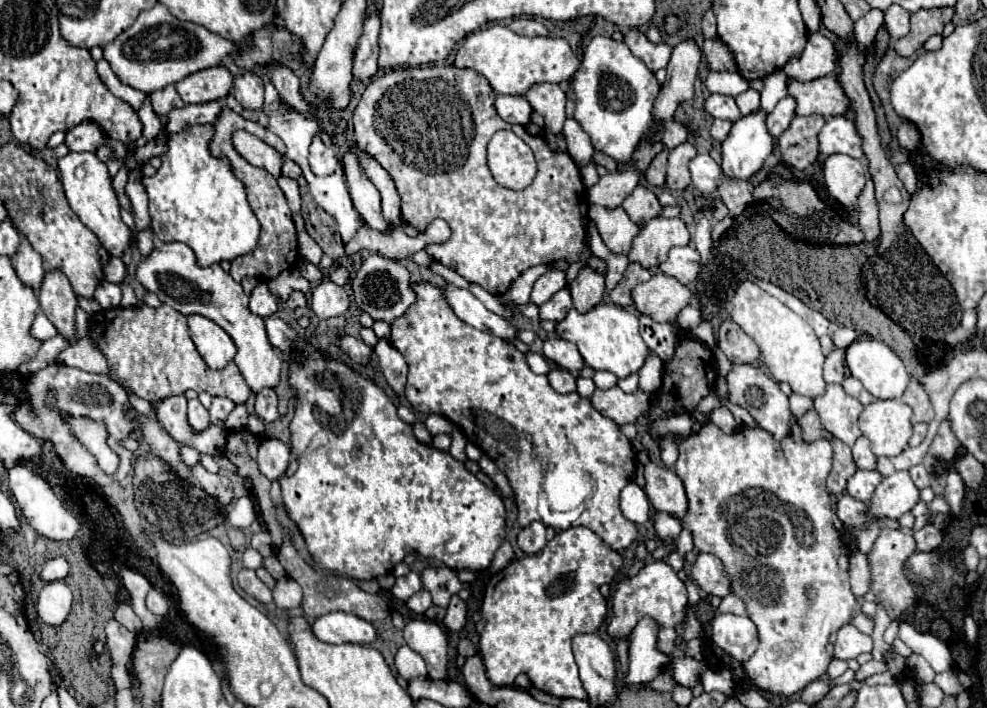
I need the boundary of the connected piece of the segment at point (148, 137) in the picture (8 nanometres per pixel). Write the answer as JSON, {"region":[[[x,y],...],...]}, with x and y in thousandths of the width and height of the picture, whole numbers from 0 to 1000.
{"region":[[[151,134],[148,136],[145,150],[139,160],[145,175],[145,185],[141,196],[130,205],[131,210],[147,205],[156,196],[164,182],[164,172],[154,153]]]}

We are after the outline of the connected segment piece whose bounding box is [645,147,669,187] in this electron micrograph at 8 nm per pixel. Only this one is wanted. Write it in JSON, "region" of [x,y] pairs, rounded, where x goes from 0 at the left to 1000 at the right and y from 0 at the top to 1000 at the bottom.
{"region":[[[674,208],[656,236],[653,242],[653,253],[662,261],[662,264],[672,264],[674,258],[674,236],[676,236],[676,222],[678,222],[678,210]]]}

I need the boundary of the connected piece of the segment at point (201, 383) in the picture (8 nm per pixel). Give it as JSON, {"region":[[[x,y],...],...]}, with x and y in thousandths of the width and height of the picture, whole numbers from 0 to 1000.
{"region":[[[169,428],[159,436],[137,431],[96,442],[90,448],[88,473],[108,507],[112,535],[125,541],[131,555],[153,569],[169,564],[173,558],[185,558],[189,549],[198,549],[200,555],[210,552],[216,561],[230,561],[236,569],[248,569],[254,558],[238,513],[232,513],[224,524],[208,518],[208,510],[202,504],[191,476],[189,448]]]}

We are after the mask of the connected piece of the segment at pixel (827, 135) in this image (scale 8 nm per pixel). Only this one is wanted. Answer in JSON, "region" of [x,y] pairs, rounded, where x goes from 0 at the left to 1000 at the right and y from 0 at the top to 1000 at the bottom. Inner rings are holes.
{"region":[[[858,162],[842,165],[834,177],[830,188],[830,213],[834,222],[840,222],[844,216],[858,216],[870,227],[876,227],[872,210],[872,191],[868,188],[866,174]]]}

